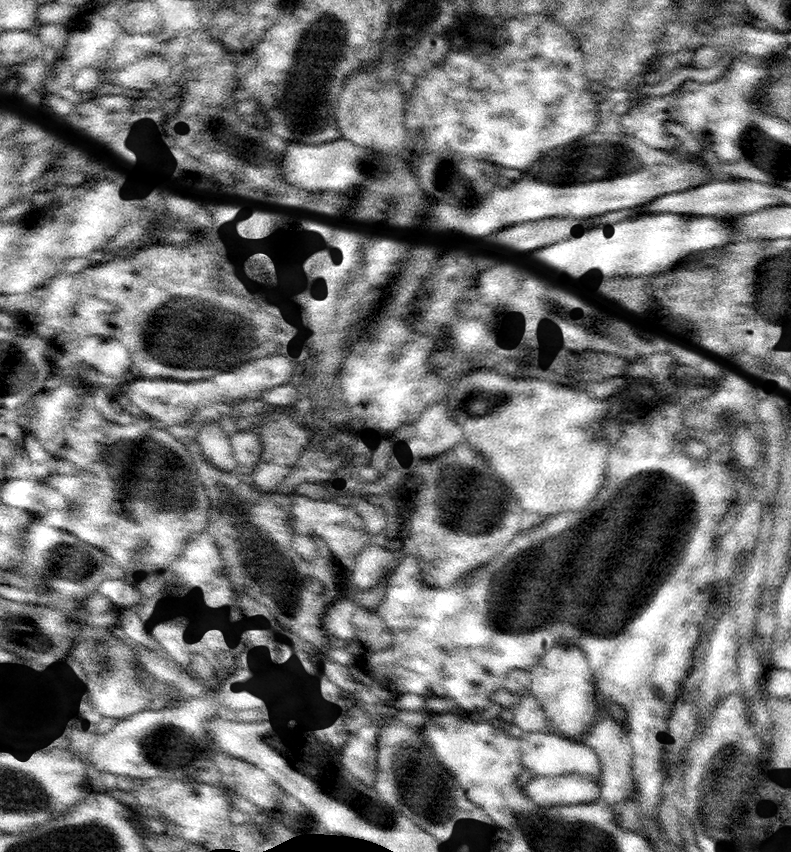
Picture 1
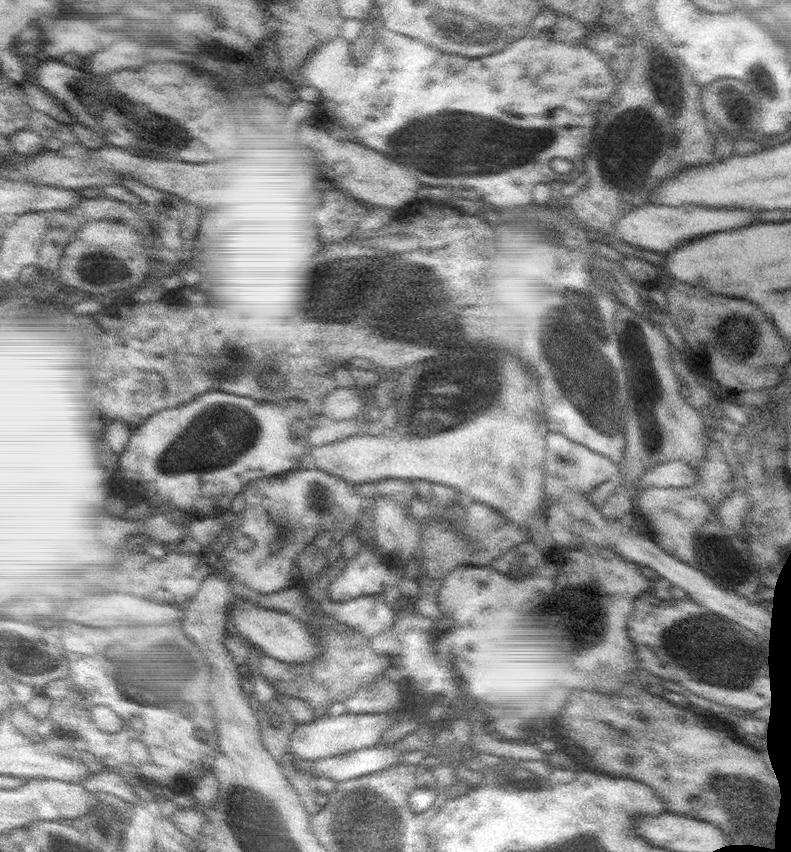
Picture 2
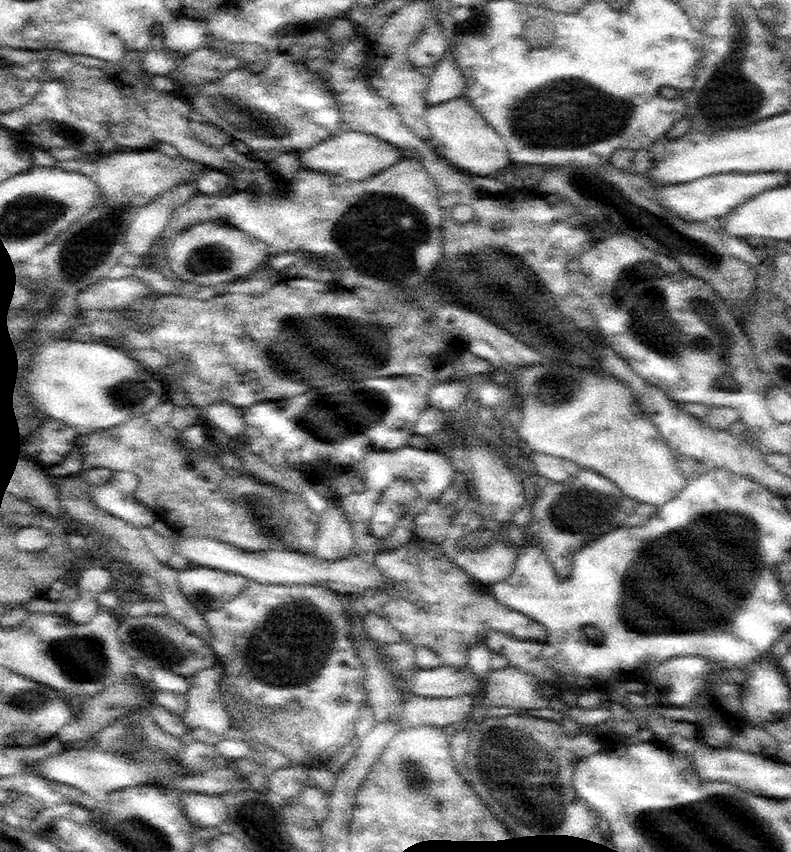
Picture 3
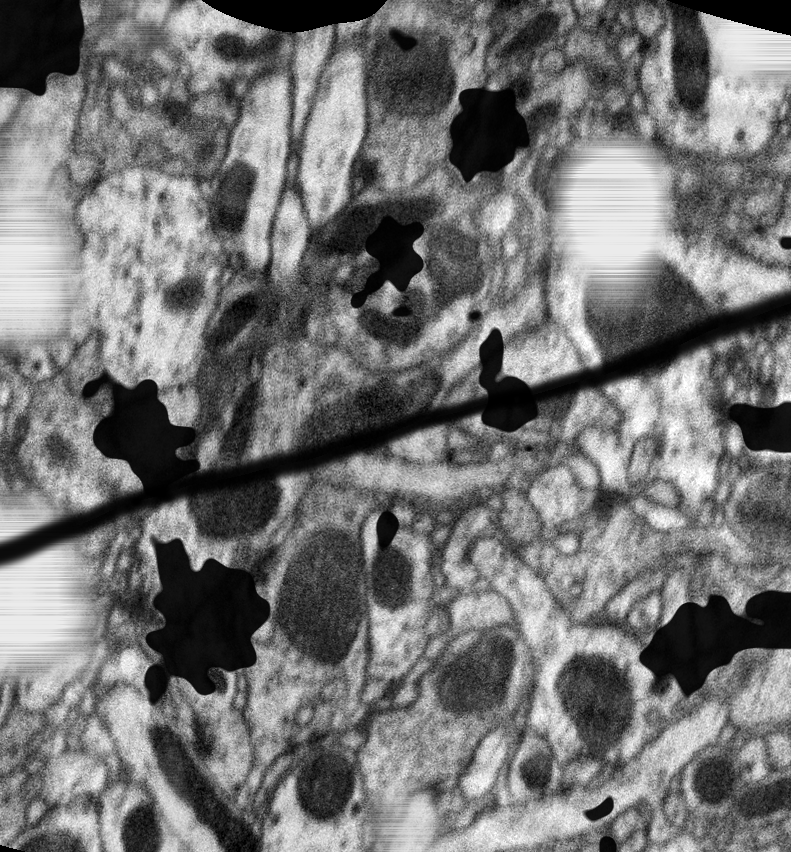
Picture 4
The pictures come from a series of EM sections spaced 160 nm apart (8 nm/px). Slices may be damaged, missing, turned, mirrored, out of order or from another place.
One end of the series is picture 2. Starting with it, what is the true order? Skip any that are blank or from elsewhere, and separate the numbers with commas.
2, 3, 4, 1

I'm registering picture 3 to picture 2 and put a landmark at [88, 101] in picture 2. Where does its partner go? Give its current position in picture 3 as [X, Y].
[202, 97]

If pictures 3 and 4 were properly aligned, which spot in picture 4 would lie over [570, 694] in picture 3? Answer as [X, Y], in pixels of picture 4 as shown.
[715, 429]

